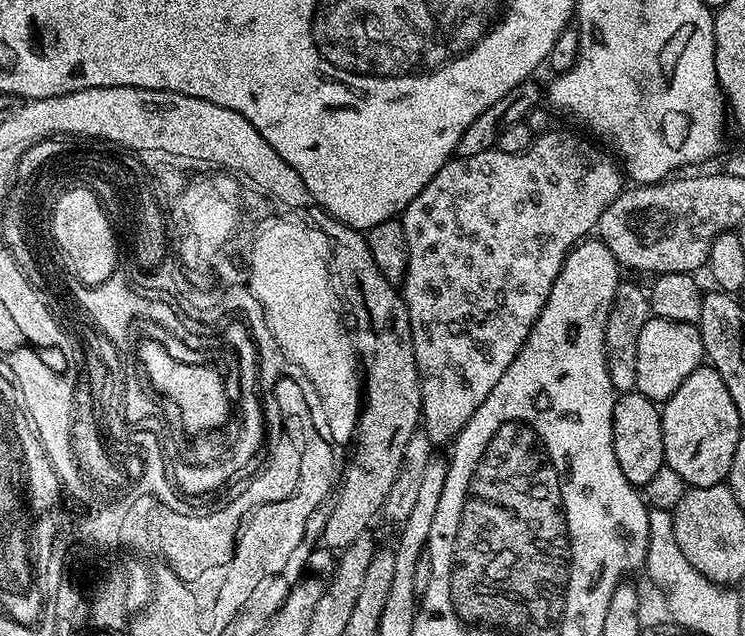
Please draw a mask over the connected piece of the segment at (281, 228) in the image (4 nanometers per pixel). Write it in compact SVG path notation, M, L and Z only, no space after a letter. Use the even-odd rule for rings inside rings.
M264 224L263 230L259 231L261 241L256 241L255 245L255 271L253 273L253 283L256 292L259 293L260 299L264 300L265 307L268 309L268 324L272 324L272 332L276 332L276 336L280 336L280 344L284 344L284 348L288 348L288 352L292 352L292 356L296 356L296 360L300 360L300 364L304 364L304 369L308 371L308 376L312 376L312 380L316 380L316 391L322 398L322 406L325 407L325 422L327 424L326 432L330 437L333 445L353 443L356 435L356 426L360 422L360 410L362 407L362 376L358 371L358 357L353 341L344 333L344 324L340 321L341 305L338 303L337 297L334 295L334 281L330 275L330 249L328 247L328 239L326 234L322 234L319 228L317 232L309 232L305 228L298 228L294 224Z

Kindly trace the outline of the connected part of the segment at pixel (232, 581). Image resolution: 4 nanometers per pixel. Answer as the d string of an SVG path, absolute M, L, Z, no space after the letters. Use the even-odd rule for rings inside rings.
M309 418L294 421L290 432L300 443L301 468L297 489L281 501L259 505L247 517L230 560L216 571L198 574L196 580L196 596L202 598L206 604L220 606L222 612L226 612L226 608L234 610L234 614L230 614L231 619L242 610L242 604L247 598L255 594L262 578L286 566L290 554L297 551L298 544L303 542L310 514L329 499L328 491L331 490L332 479L336 476L336 456L332 453L334 448L329 437L316 428ZM275 548L276 564L272 560L264 560L264 556L270 555Z

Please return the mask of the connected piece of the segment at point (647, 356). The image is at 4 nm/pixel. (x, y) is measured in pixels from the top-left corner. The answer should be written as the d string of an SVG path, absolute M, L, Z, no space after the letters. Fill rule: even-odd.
M650 318L638 334L638 378L635 391L657 402L667 402L705 359L699 327Z

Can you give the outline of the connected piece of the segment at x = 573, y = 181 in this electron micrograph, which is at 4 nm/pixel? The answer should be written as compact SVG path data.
M552 131L540 132L533 139L532 145L525 152L518 154L489 150L482 154L449 159L448 163L442 166L442 170L438 170L436 177L420 191L418 198L414 198L414 202L410 202L402 213L402 227L408 247L408 265L404 275L402 295L404 305L408 308L414 358L416 359L416 369L420 375L422 430L432 439L433 445L440 446L447 440L448 443L455 441L478 410L478 406L482 406L482 402L486 402L486 398L492 393L494 386L498 386L502 374L506 374L506 370L520 355L522 346L527 342L528 336L532 332L534 322L542 314L544 307L548 305L548 295L558 278L565 256L572 251L577 242L583 241L595 229L596 223L600 221L602 210L606 206L610 206L610 202L614 202L614 198L618 198L618 194L622 191L621 169L618 167L617 161L603 147L597 146L591 139L583 140L582 137L571 136L568 132Z

